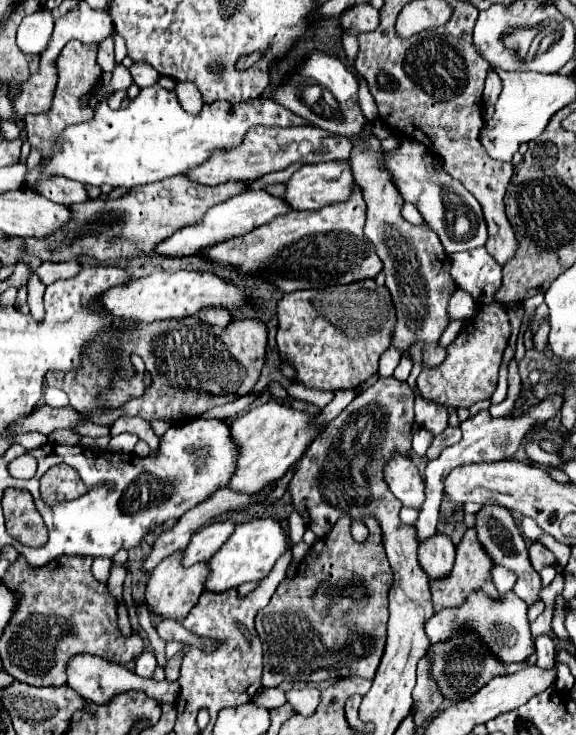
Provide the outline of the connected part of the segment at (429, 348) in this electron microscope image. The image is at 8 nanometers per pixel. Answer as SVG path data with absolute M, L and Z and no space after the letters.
M366 121L362 131L356 137L352 137L350 163L352 163L354 179L362 187L364 201L368 205L364 235L372 241L376 253L384 263L386 287L390 289L396 305L398 323L394 327L392 345L396 345L400 351L408 351L410 343L422 339L426 341L422 365L436 367L446 357L446 349L438 347L438 339L450 323L446 315L446 303L450 295L456 291L456 285L448 269L450 259L436 233L432 233L428 227L416 227L402 217L404 199L398 187L392 183L392 175L382 165L384 157L386 155L380 147L380 139L372 133L372 123Z

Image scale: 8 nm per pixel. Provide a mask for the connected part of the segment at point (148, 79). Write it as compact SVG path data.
M138 61L130 67L130 73L134 77L134 83L138 87L152 87L156 83L156 79L160 77L160 73L156 69L152 69L148 63L144 61Z

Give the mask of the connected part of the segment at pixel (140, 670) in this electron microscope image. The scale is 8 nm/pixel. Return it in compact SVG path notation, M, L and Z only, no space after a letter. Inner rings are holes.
M144 651L140 657L136 657L136 675L150 679L154 675L154 667L156 667L156 657L152 651Z

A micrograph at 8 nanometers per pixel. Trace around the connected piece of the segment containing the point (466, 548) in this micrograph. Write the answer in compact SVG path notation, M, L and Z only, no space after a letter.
M470 527L466 533L464 533L464 539L460 541L460 545L456 547L456 561L454 561L454 567L452 571L448 573L448 579L440 579L440 583L430 583L430 593L432 593L432 603L434 603L434 611L440 611L440 609L446 609L446 607L460 607L466 603L466 597L480 589L480 591L486 591L486 595L490 595L492 599L498 599L500 593L496 593L496 587L492 583L492 577L490 577L490 569L492 569L492 561L488 555L484 555L482 551L482 545L478 543L476 539L476 531Z

